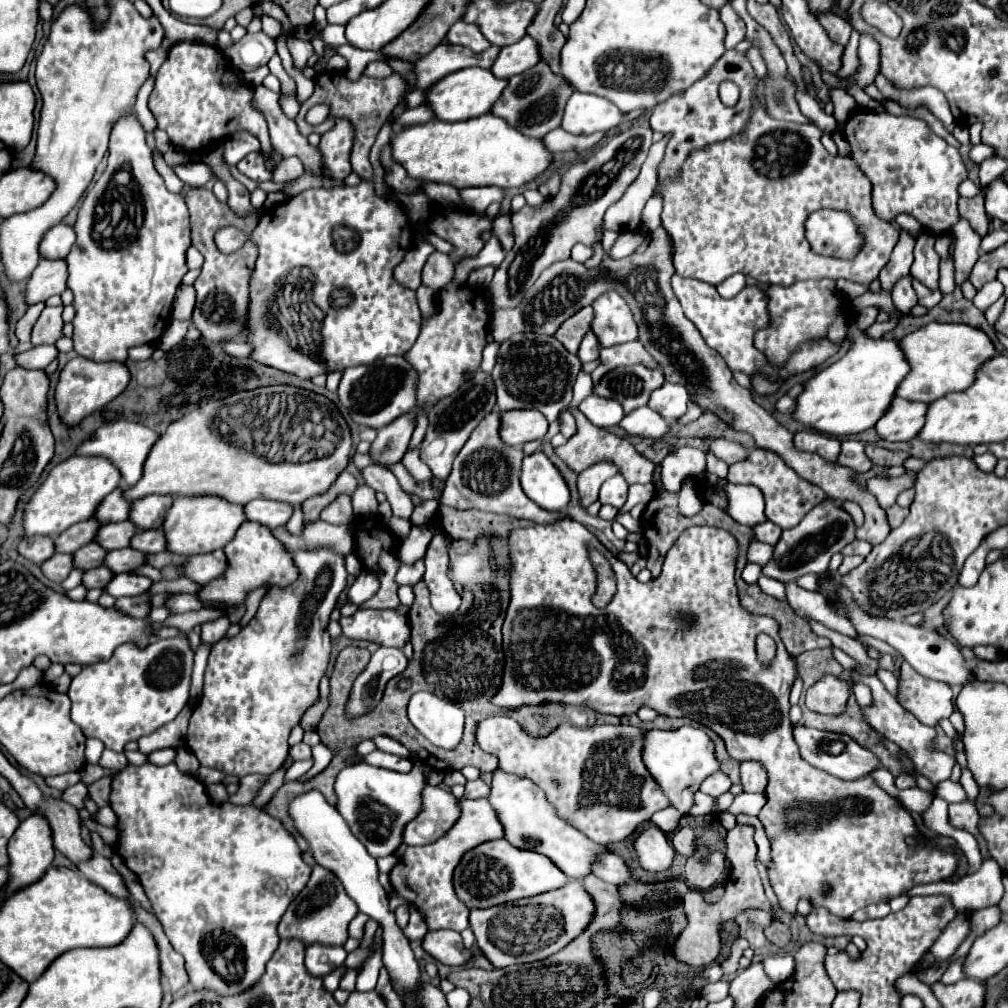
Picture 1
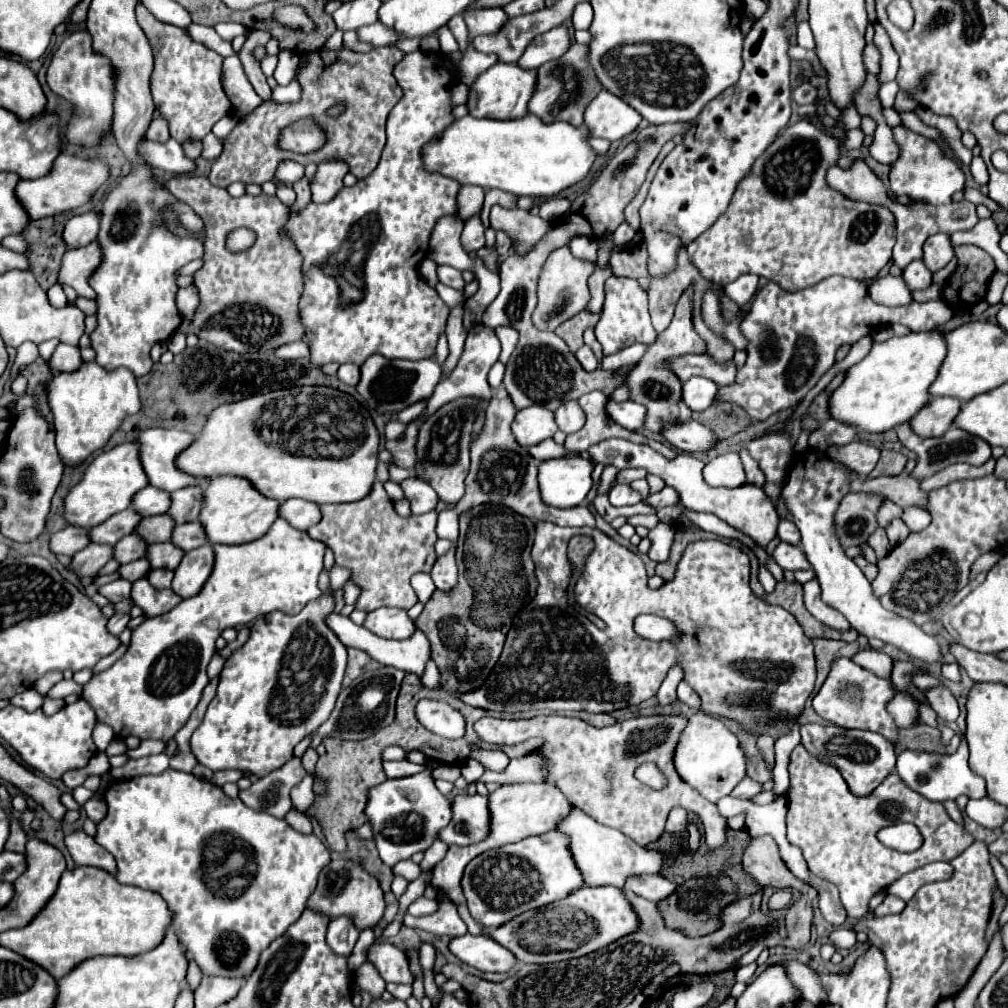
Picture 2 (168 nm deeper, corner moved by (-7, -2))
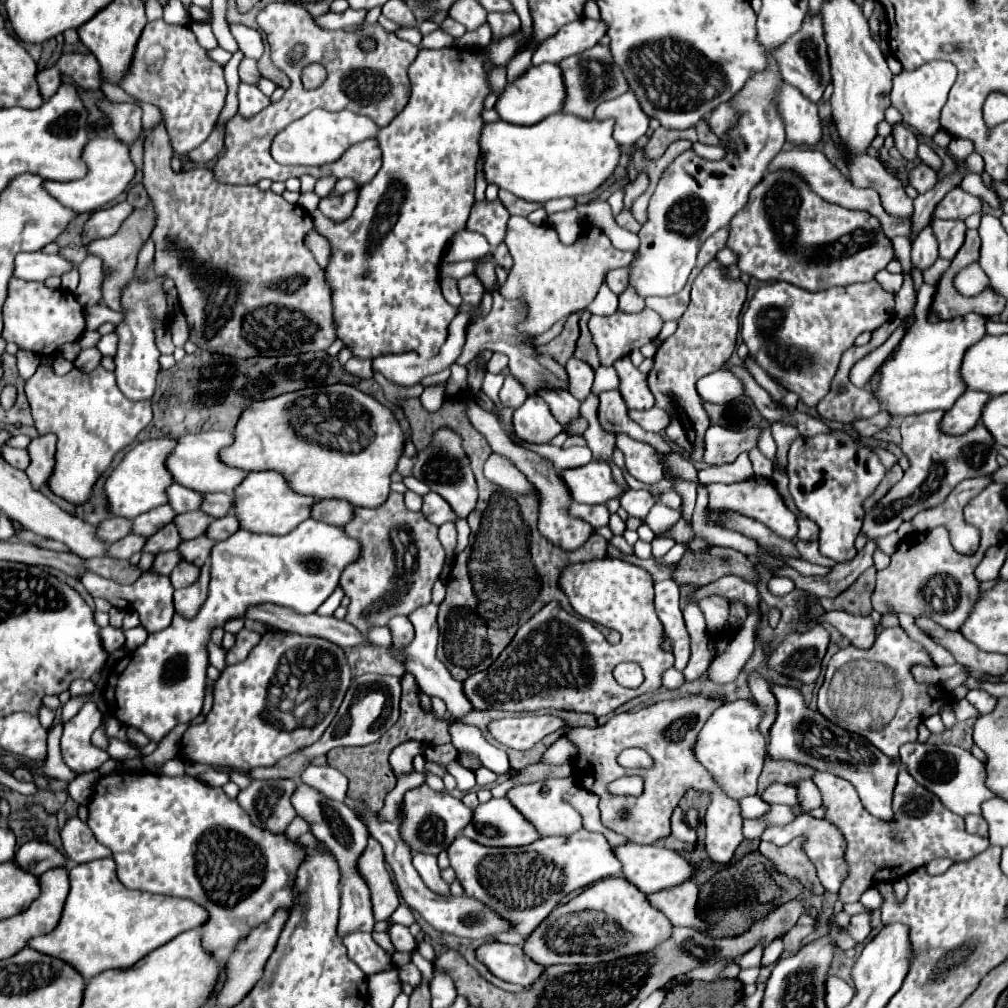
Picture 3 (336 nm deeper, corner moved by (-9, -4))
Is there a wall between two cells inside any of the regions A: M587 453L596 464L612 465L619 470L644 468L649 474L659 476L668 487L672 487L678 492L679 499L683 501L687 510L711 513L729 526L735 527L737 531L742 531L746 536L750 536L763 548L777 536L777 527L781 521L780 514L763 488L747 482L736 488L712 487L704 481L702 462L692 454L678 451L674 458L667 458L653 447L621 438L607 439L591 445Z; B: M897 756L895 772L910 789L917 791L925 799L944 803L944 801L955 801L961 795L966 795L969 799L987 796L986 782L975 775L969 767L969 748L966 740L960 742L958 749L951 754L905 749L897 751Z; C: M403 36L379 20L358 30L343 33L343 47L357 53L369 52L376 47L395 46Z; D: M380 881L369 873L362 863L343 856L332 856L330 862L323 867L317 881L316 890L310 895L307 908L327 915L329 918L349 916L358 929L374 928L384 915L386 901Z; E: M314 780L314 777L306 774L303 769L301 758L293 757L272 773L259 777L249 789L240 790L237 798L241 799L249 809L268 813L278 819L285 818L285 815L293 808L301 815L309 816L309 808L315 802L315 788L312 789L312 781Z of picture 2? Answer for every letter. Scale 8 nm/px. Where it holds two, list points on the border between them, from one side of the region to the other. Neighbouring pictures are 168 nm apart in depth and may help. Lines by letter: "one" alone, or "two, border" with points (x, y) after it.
A: one
B: one
C: two, border (357, 30), (358, 38), (361, 41), (369, 42), (374, 47)
D: one
E: two, border (307, 774), (290, 790), (290, 799), (293, 807)

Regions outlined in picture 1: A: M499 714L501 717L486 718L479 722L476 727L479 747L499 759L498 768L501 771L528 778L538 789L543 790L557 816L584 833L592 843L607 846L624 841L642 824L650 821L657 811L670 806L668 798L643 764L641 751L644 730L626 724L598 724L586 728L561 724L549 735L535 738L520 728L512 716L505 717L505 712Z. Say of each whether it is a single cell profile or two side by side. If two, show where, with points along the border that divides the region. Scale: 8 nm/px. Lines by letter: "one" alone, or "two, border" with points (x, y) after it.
A: one

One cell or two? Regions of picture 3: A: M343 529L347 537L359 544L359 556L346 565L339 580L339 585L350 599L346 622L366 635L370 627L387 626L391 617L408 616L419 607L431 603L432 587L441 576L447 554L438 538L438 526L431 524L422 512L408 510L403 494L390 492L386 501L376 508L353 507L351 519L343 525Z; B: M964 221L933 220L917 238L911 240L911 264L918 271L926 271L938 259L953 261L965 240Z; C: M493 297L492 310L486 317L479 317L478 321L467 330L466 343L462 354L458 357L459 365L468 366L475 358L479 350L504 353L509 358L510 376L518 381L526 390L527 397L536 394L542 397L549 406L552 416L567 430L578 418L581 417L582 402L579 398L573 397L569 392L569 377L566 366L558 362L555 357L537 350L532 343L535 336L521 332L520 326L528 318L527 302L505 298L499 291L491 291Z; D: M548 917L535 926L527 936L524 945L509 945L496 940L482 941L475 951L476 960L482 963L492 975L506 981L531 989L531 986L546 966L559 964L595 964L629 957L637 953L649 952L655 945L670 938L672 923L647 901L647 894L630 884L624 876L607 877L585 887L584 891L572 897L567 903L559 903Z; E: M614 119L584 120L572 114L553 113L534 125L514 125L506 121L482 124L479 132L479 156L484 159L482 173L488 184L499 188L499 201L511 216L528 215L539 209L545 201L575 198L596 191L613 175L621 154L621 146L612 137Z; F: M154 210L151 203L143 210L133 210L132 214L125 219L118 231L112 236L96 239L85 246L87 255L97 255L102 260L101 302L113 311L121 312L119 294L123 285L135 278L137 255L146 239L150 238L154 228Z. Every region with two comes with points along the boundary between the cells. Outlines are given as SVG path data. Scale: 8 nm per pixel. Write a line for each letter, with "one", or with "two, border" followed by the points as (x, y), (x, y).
A: one
B: two, border (930, 225), (935, 240), (938, 255)
C: two, border (568, 391), (541, 389), (538, 393)
D: two, border (522, 947), (521, 949), (528, 957), (544, 967)
E: two, border (499, 190), (508, 190), (521, 198), (535, 201), (540, 206)
F: one

